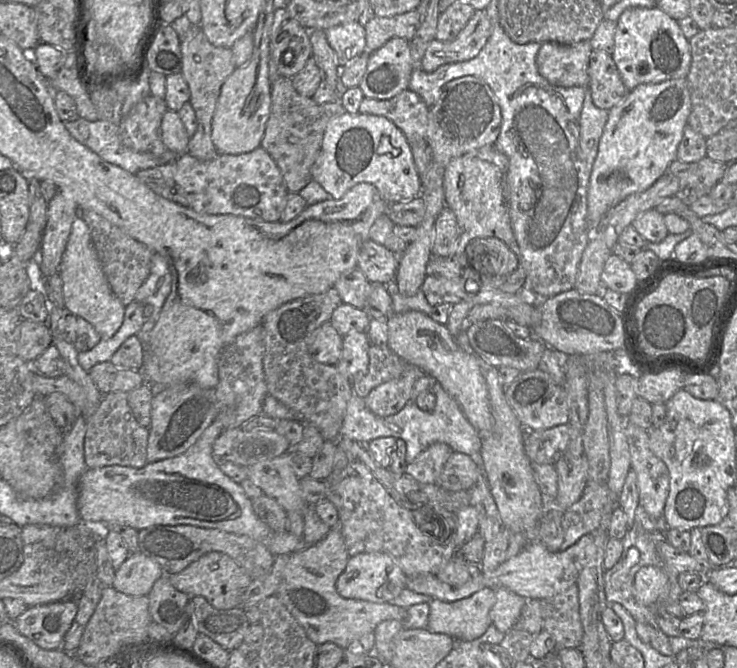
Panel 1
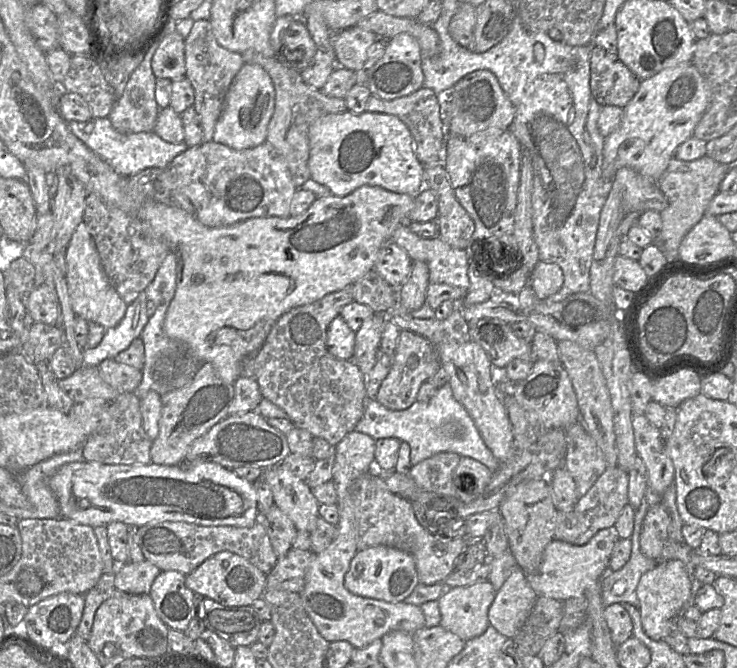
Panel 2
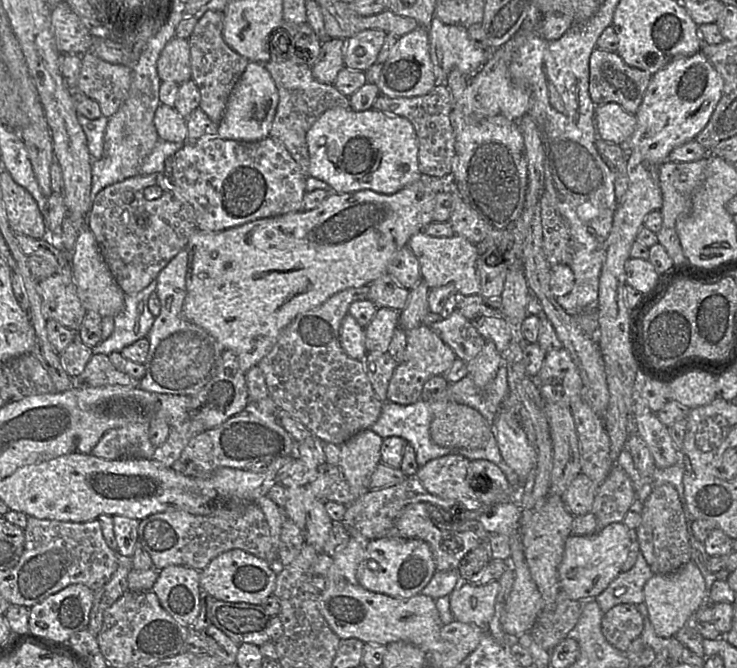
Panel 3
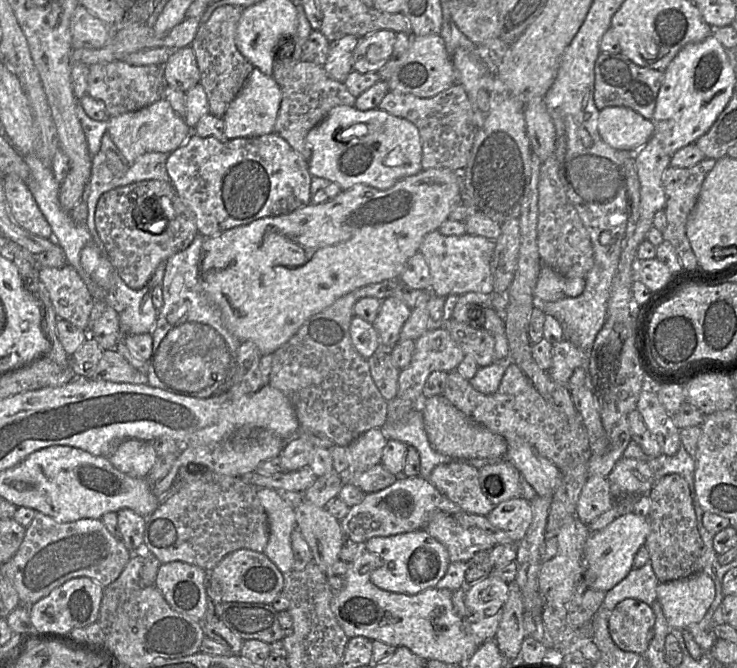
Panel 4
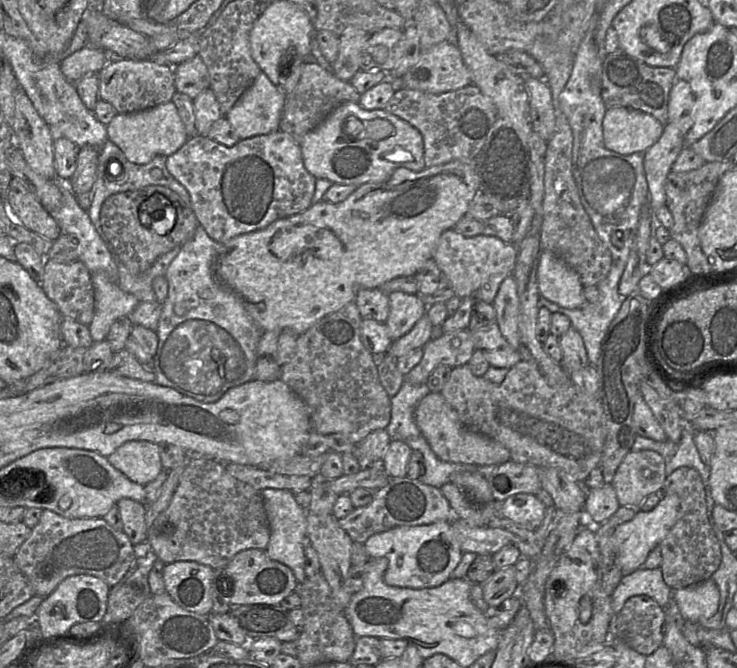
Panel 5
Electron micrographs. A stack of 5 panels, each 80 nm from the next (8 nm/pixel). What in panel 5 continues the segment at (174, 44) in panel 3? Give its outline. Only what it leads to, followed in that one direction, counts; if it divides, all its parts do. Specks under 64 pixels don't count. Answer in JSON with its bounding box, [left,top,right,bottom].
[173,56,209,99]

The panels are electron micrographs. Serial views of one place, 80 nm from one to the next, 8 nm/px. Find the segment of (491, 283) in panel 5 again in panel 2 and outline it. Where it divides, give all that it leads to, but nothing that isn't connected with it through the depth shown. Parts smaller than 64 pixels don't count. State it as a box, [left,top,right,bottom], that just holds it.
[391,227,469,291]

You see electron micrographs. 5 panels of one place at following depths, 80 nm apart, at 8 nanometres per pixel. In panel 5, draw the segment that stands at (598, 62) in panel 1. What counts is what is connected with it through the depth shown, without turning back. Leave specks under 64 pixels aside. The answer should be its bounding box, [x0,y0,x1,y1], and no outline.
[600,54,676,126]

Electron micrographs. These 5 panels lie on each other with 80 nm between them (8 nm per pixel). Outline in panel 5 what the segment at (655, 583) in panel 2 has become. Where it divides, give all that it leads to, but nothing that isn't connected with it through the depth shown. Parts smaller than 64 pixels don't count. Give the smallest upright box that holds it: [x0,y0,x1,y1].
[672,578,719,622]

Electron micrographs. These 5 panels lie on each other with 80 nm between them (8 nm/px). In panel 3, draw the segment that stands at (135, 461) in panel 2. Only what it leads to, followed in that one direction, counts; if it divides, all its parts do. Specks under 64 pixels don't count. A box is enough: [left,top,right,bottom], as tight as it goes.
[91,423,155,459]

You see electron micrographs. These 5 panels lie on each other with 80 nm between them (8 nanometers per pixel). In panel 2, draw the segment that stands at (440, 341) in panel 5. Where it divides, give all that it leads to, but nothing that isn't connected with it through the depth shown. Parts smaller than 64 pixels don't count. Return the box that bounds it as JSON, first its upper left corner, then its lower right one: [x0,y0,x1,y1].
[376,330,441,410]

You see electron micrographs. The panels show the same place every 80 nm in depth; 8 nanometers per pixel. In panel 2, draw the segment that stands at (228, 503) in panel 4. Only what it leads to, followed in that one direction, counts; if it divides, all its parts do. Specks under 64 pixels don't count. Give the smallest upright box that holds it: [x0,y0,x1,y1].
[135,516,277,575]

